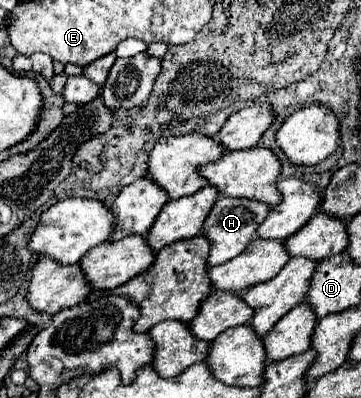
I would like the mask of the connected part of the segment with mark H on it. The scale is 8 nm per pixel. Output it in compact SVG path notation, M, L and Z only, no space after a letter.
M221 197L217 199L217 203L213 205L213 209L209 211L205 223L203 223L203 235L209 241L209 257L207 257L207 265L215 267L221 265L225 261L229 261L231 257L237 257L247 243L255 237L255 229L259 227L259 223L267 217L267 213L271 211L269 205L259 203L259 201L249 201L249 199L231 199L231 197Z

